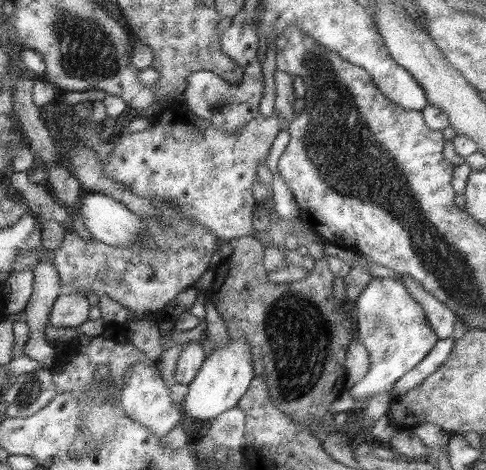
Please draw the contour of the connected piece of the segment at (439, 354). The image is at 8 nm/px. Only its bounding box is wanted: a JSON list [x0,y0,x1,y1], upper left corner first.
[388,324,462,399]

